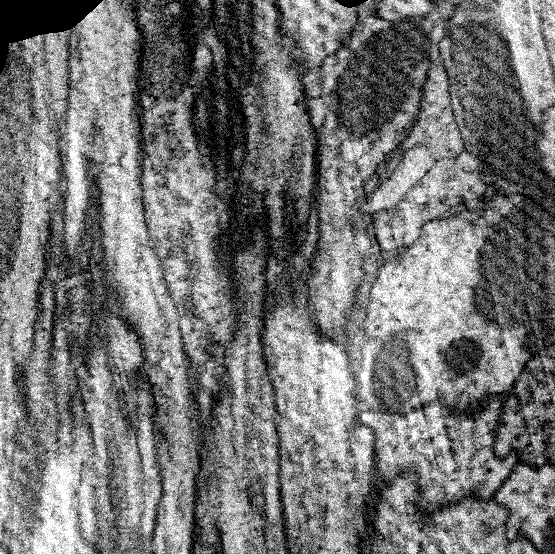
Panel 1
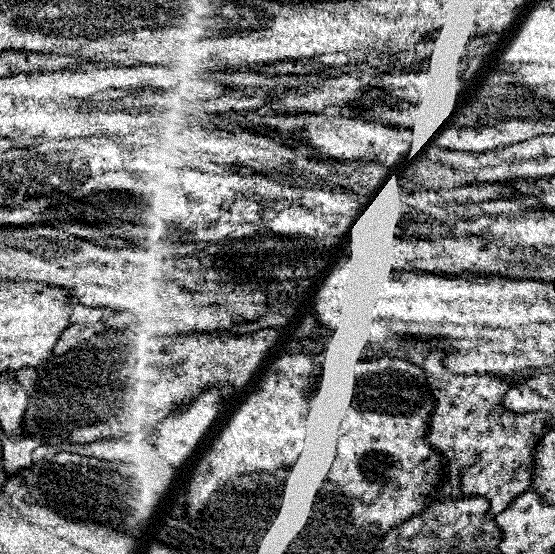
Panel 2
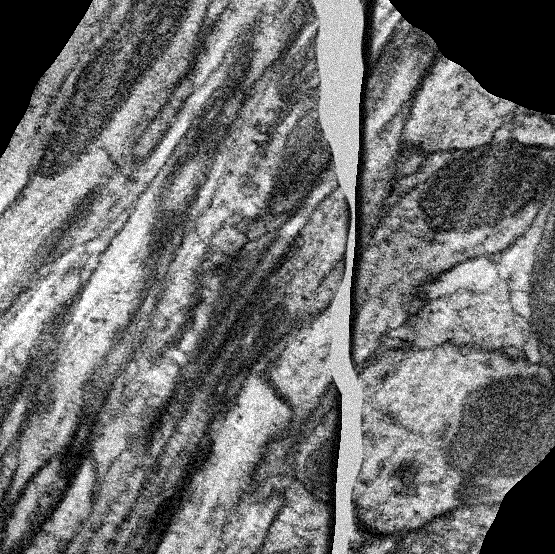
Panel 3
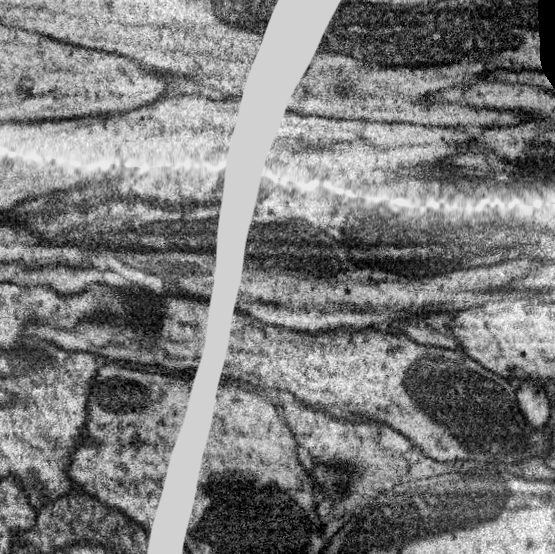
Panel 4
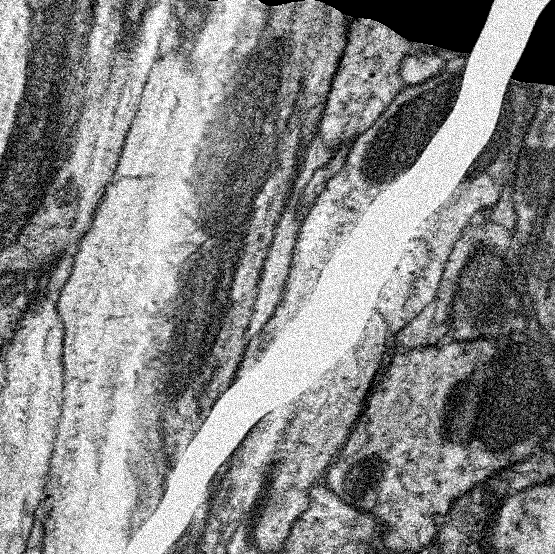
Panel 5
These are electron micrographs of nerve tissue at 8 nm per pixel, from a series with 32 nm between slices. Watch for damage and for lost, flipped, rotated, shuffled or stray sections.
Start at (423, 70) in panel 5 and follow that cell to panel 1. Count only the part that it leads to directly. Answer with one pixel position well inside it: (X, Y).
(396, 5)

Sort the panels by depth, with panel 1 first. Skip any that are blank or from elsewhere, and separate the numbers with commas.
1, 2, 3, 4, 5

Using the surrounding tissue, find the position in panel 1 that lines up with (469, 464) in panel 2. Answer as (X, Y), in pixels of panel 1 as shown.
(464, 444)

